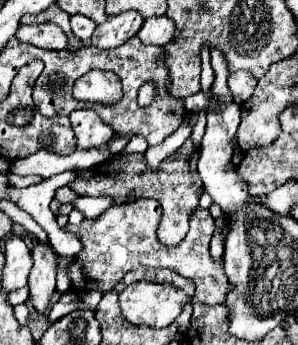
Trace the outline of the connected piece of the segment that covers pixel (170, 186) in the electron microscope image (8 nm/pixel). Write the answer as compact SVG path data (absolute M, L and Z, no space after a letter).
M188 139L182 145L180 153L174 153L172 157L168 157L168 161L164 161L164 165L160 167L160 173L148 171L148 167L144 165L144 155L136 153L132 157L126 157L120 161L106 161L102 165L96 165L84 171L84 177L78 177L76 181L72 181L70 187L78 195L116 197L116 203L122 203L124 197L128 197L128 193L136 193L136 197L154 197L156 201L160 201L164 209L162 221L158 227L158 239L164 245L176 245L180 239L184 239L188 231L188 217L198 207L198 199L204 191L196 171L196 157L198 157L198 147L194 147L192 141Z

